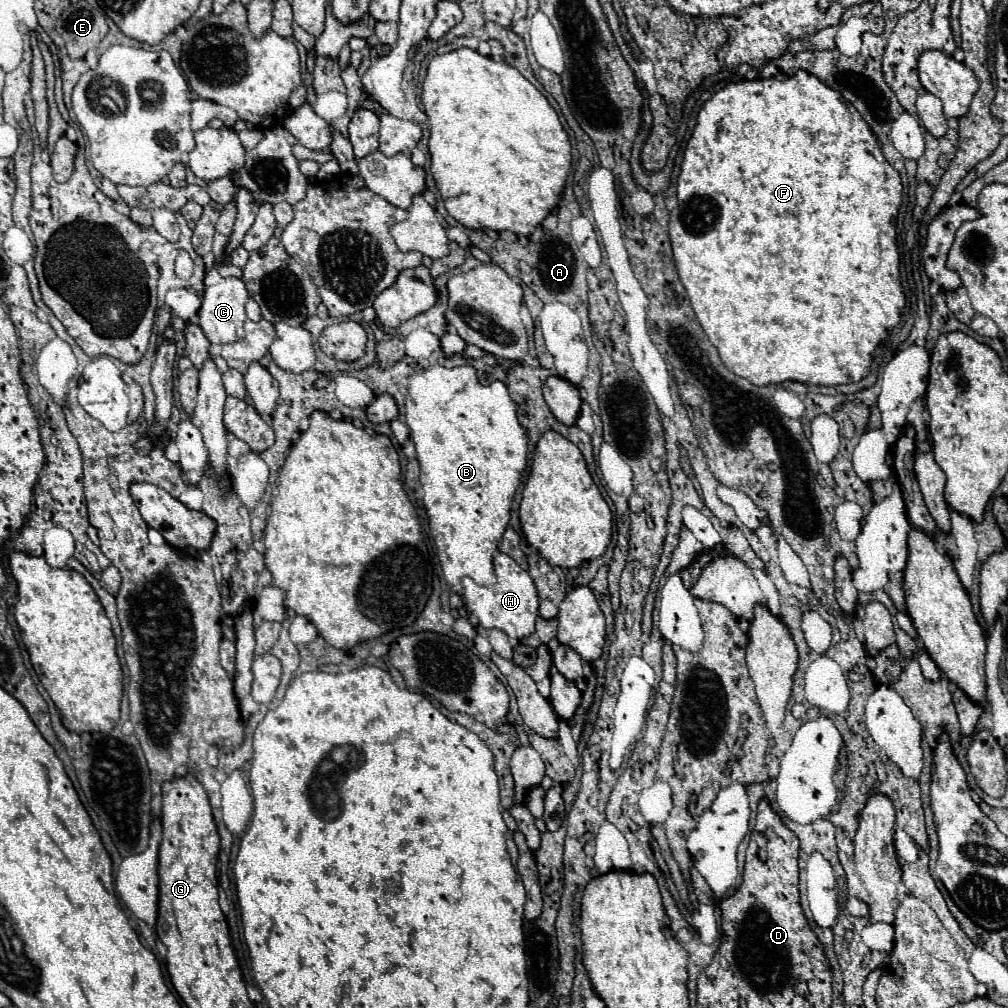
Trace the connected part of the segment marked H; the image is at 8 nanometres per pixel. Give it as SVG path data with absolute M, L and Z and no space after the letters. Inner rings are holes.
M497 552L494 554L494 570L498 576L498 582L494 586L478 586L472 578L464 578L464 592L456 592L464 595L464 602L468 610L482 624L484 628L498 628L506 632L510 638L522 640L524 636L530 636L534 632L534 622L538 618L538 594L536 586L526 570L522 570L510 556Z

